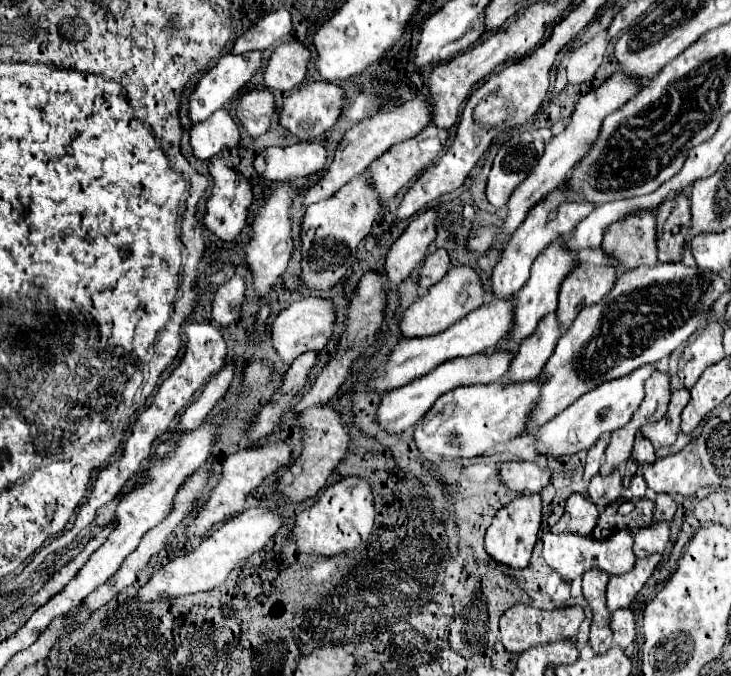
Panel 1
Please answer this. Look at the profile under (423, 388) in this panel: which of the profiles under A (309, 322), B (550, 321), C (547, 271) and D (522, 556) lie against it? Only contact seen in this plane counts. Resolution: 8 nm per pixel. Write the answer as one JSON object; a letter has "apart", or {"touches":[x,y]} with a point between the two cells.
{"A":"apart","B":{"touches":[508,368]},"C":{"touches":[503,350]},"D":"apart"}

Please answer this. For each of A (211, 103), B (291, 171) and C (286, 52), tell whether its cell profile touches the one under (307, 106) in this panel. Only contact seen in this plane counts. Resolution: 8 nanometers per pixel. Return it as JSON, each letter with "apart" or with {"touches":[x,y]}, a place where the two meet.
{"A":"apart","B":{"touches":[311,140]},"C":{"touches":[292,90]}}

